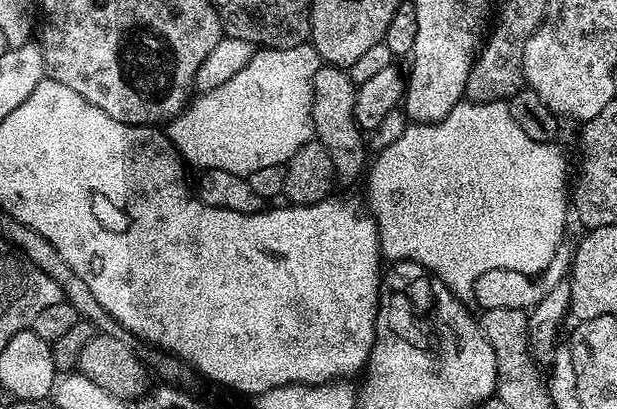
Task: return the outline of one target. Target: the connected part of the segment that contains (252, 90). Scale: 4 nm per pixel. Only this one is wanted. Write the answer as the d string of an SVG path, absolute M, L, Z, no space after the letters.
M308 42L300 46L255 51L248 66L240 70L236 78L228 78L224 86L216 86L216 90L191 99L182 115L169 121L168 135L175 152L187 165L195 164L195 169L228 170L228 174L245 177L264 166L285 165L300 146L313 139L312 102L315 76L321 67L318 51Z

